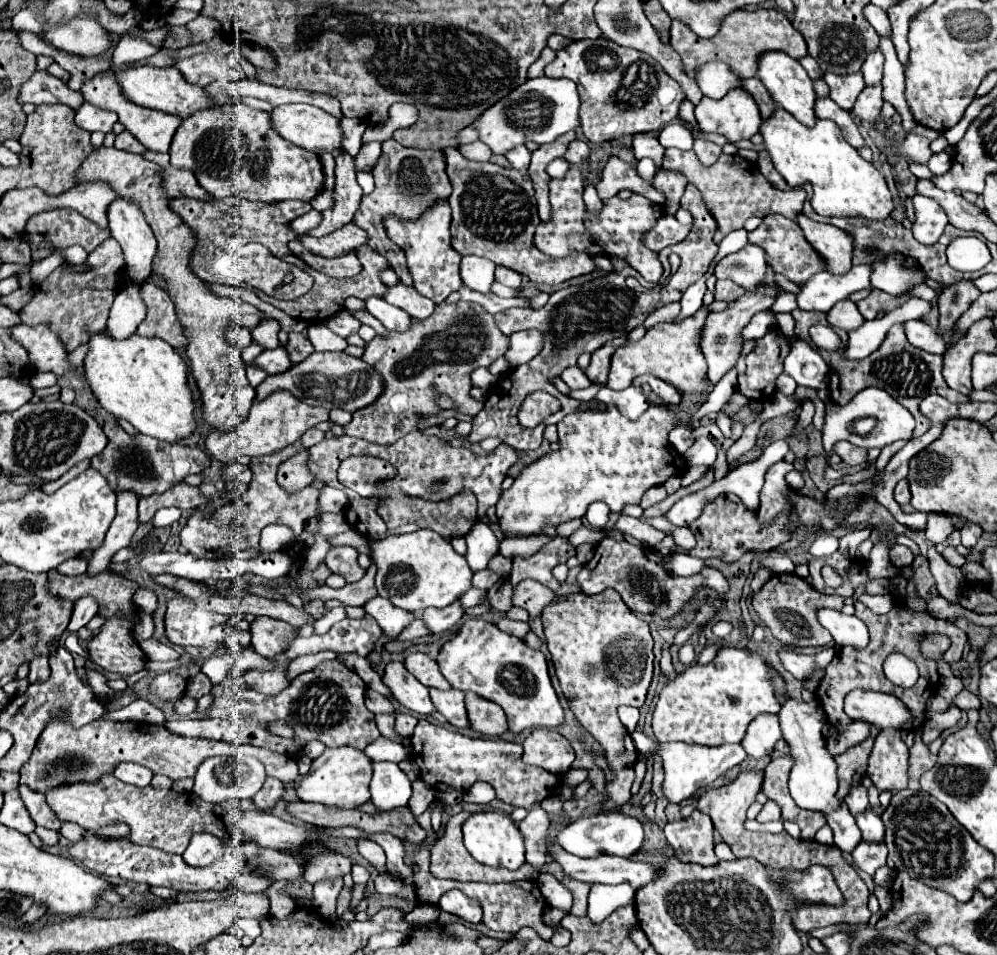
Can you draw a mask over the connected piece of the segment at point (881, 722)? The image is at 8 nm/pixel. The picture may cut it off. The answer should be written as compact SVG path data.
M852 691L846 695L844 711L850 719L870 721L878 729L894 727L902 729L904 725L914 723L912 711L894 695L874 693L874 691Z

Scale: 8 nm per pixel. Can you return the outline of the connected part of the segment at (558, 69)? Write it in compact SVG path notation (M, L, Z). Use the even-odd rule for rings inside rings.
M604 37L572 41L556 53L556 59L546 67L546 75L554 79L566 77L578 85L582 131L592 143L616 141L638 133L656 133L678 117L678 103L684 99L682 87L650 55L614 45L614 41ZM632 63L642 63L642 75L638 73L638 79L632 81L628 89L622 89L622 75Z

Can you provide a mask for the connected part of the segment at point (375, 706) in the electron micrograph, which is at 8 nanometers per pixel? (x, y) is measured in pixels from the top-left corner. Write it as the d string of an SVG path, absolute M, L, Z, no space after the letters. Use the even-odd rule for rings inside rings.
M370 693L366 695L366 707L372 711L372 713L396 713L390 699L380 695L380 693Z

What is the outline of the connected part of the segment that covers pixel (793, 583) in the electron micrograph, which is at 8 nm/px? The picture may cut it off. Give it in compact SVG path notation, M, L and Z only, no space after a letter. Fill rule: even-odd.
M782 573L782 575L772 575L766 585L760 589L760 593L754 595L752 607L760 621L772 631L772 635L788 647L822 647L832 641L830 633L822 629L818 623L816 611L820 607L830 607L830 609L842 609L844 607L844 597L842 595L824 595L816 591L810 583L806 583L802 577L794 573Z

